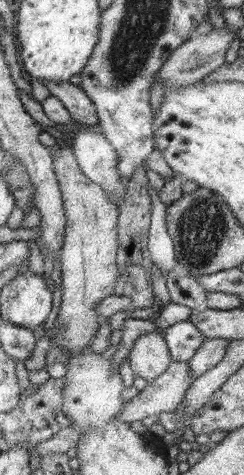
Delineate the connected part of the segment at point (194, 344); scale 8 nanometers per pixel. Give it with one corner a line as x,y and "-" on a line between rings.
191,321
178,322
161,331
175,362
188,362
208,339

